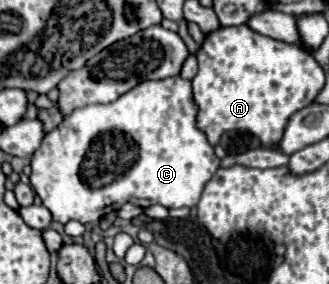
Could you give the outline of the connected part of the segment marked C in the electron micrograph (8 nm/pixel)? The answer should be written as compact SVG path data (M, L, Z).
M180 75L176 77L168 77L168 79L156 79L156 81L144 81L138 83L136 87L132 87L128 93L120 95L116 101L106 103L106 105L88 105L88 107L80 107L76 111L72 111L72 115L68 115L54 131L50 131L42 145L38 147L38 151L32 155L32 175L30 175L30 185L34 187L36 195L42 199L42 205L52 213L54 221L60 223L68 223L70 219L76 219L80 223L98 223L104 215L108 215L110 211L118 211L124 203L134 203L140 205L142 209L150 207L150 205L164 205L166 209L174 209L174 207L196 207L200 201L200 195L208 183L208 179L212 179L212 175L218 171L220 167L220 159L214 153L214 147L206 141L206 135L196 129L196 105L192 101L192 87L188 79L182 79Z

